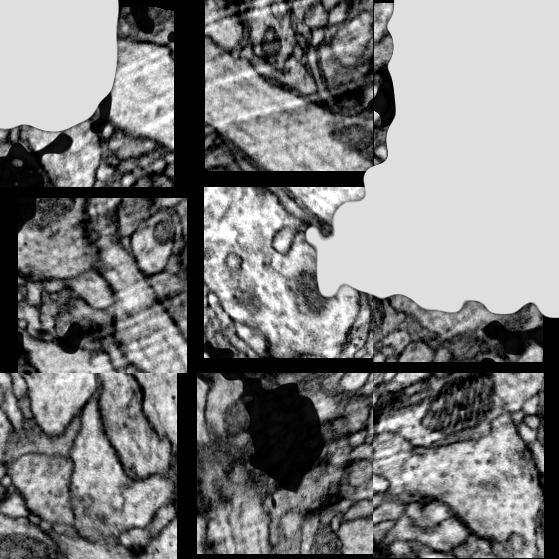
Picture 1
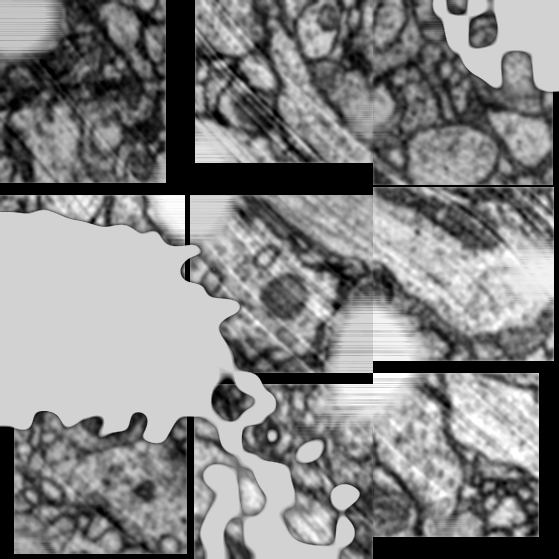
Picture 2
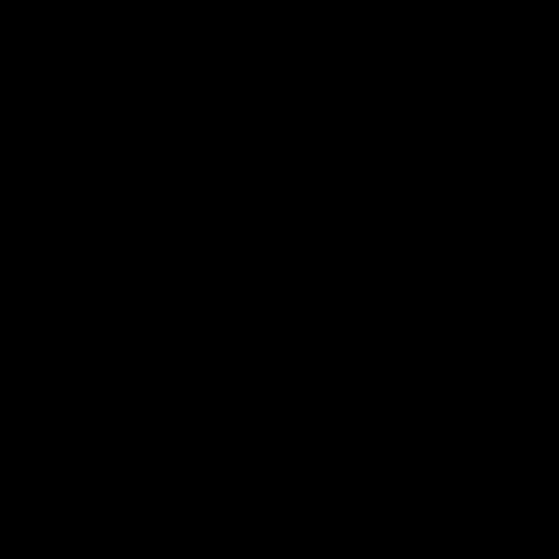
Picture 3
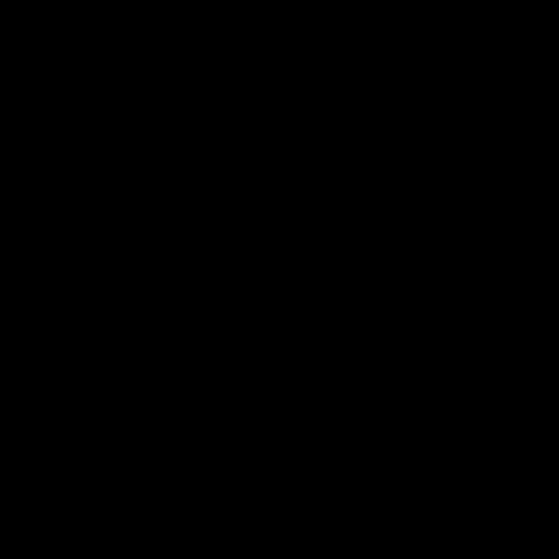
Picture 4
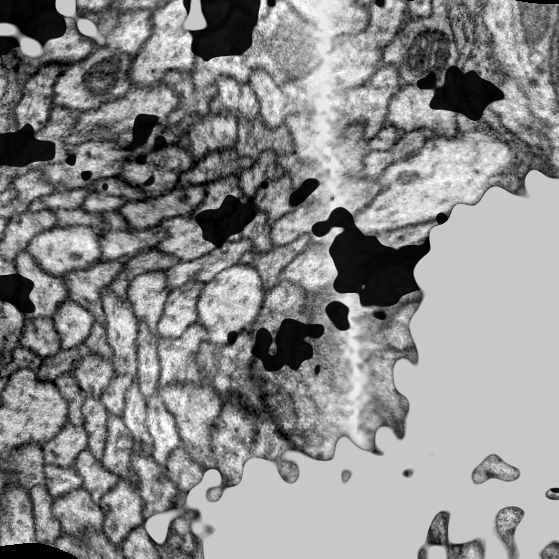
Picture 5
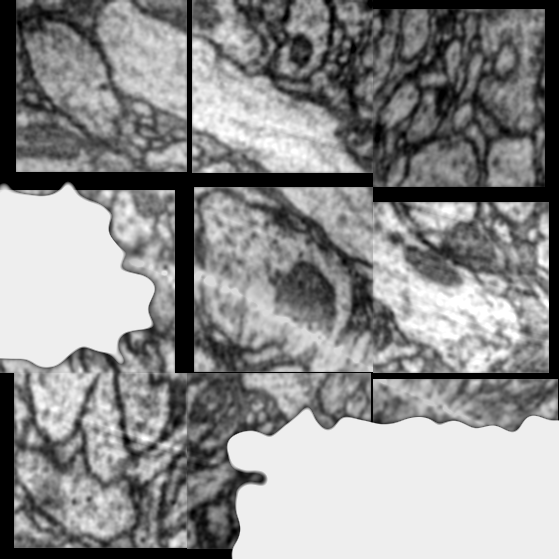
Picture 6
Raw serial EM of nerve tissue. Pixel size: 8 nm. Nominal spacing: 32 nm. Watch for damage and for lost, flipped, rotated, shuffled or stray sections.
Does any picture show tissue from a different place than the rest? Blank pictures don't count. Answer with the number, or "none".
5

